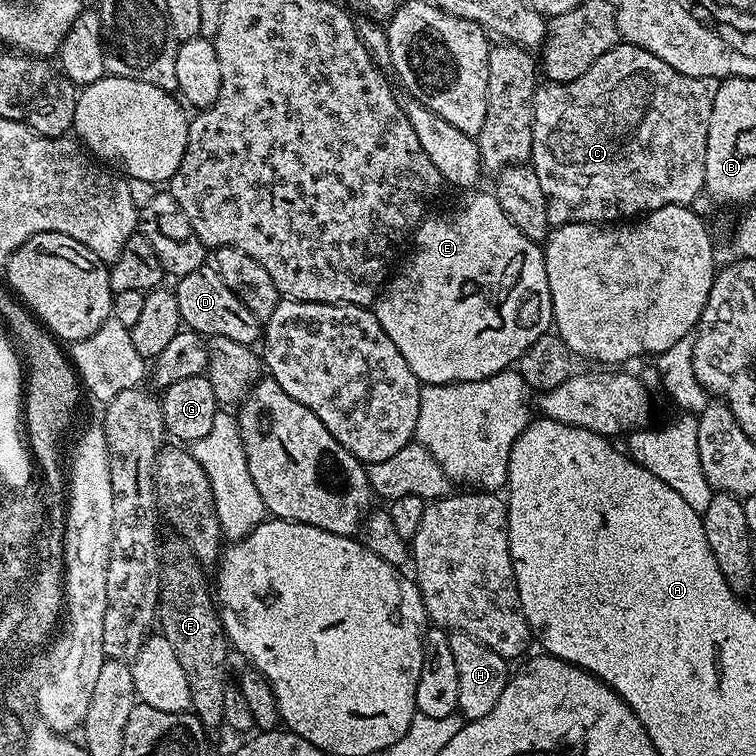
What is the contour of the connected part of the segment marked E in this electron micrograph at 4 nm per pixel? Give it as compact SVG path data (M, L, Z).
M491 191L479 192L472 194L477 194L477 196L470 197L465 208L457 210L456 217L444 216L439 220L435 214L429 214L420 221L410 240L412 253L409 254L408 261L401 266L397 276L395 273L387 281L386 287L379 293L374 304L374 311L382 330L386 330L386 334L390 334L390 342L394 342L394 346L398 346L398 354L402 354L402 358L406 358L406 366L410 366L410 370L414 370L421 385L455 384L457 380L481 380L490 378L499 372L507 372L519 361L520 355L527 348L534 346L534 342L538 342L538 338L553 327L550 282L546 282L543 247L537 241L526 238L526 234L522 234L522 230L518 230L518 226L514 226L514 222L510 222L506 210L502 210L502 206L497 203L496 197Z

